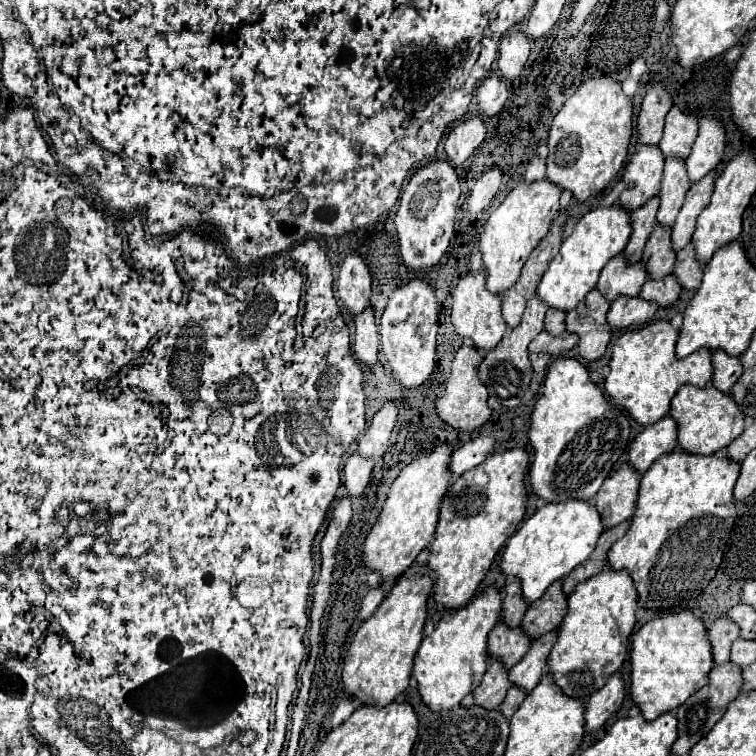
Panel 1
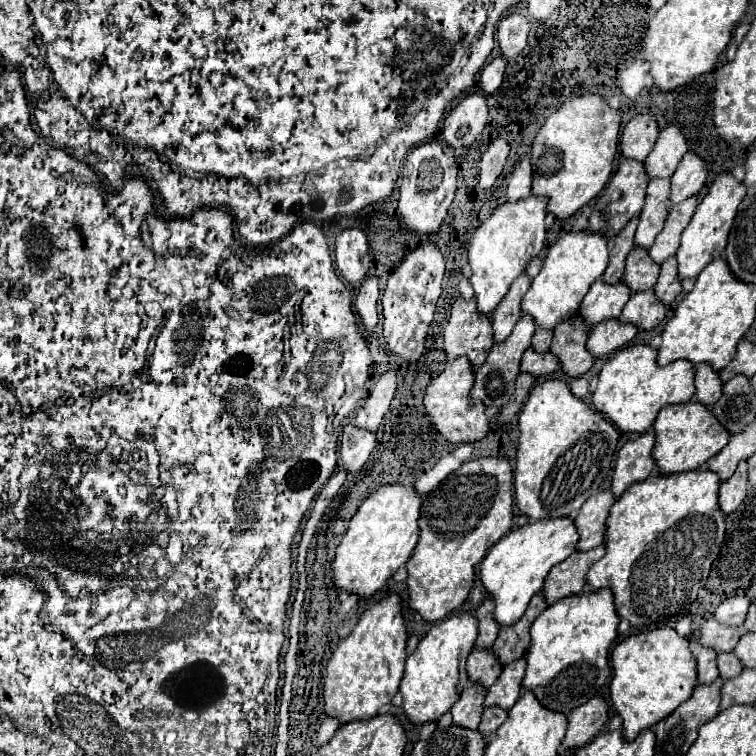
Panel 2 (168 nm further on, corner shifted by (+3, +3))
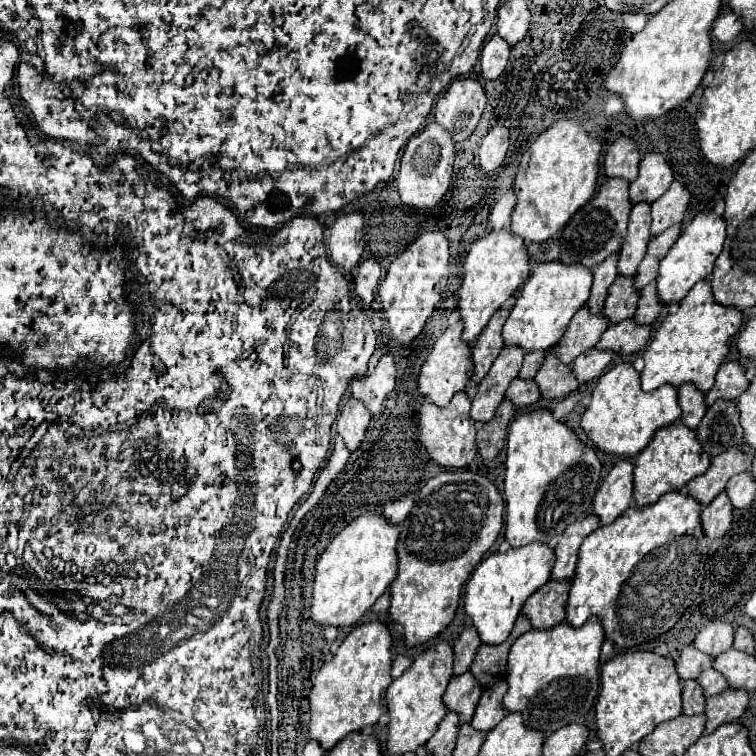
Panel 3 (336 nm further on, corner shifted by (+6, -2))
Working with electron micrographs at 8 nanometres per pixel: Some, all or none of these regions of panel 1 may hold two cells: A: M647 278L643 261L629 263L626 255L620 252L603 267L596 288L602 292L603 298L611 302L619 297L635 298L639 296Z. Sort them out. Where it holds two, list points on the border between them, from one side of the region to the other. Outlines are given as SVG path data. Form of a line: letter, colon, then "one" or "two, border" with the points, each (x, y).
A: one

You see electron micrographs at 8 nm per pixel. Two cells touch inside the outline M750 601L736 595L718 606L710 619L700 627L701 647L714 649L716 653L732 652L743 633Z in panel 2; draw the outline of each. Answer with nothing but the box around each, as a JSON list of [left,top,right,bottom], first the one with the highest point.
[[713,595,750,629],[700,617,743,653]]

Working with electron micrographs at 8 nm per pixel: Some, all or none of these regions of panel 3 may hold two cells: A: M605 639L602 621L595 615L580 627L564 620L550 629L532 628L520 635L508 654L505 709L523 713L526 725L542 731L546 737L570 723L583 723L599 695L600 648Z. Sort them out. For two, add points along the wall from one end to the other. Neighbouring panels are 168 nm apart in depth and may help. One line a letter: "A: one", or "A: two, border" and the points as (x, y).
A: one

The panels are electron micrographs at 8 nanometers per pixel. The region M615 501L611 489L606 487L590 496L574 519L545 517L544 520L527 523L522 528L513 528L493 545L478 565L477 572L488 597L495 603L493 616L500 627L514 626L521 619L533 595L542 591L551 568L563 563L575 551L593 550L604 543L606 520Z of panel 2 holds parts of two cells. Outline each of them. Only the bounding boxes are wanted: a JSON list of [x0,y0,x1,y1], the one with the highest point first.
[[574,487,615,552],[477,517,578,627]]

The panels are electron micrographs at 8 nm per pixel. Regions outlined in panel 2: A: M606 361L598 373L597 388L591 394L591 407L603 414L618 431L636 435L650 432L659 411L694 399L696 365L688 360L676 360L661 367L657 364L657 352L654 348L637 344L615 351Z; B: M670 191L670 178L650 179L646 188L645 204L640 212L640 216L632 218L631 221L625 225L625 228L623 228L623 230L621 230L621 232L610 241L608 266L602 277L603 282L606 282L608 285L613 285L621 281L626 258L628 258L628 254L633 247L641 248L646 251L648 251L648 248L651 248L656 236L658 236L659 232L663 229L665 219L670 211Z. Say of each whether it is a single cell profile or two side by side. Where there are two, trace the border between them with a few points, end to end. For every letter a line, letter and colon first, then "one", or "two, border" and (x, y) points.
A: one
B: two, border (638, 217), (633, 237), (634, 246)

